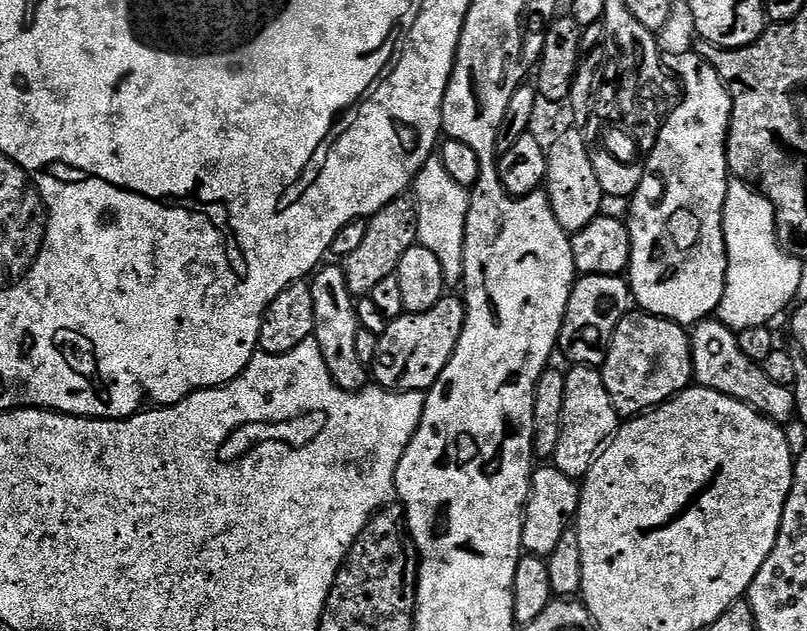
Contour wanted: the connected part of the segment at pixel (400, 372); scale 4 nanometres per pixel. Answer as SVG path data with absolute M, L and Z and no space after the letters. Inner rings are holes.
M445 294L430 310L415 314L405 314L396 320L388 321L385 332L379 336L377 354L370 365L370 376L379 387L390 392L422 392L434 386L434 382L446 370L454 350L458 346L458 338L462 338L464 329L464 302L459 295Z

